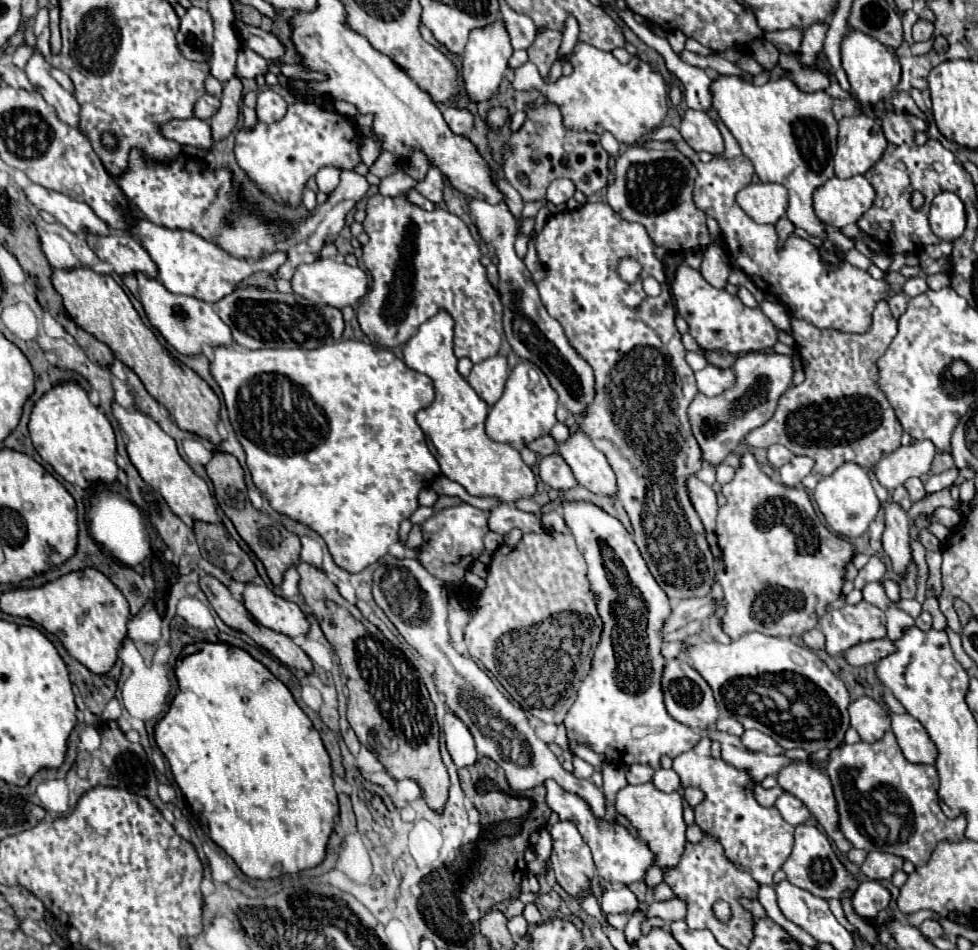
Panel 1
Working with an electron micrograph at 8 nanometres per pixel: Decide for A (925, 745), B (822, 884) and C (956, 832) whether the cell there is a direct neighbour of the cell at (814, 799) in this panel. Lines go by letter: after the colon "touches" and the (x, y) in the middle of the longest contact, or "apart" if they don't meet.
A: apart
B: touches (827, 836)
C: touches (837, 810)

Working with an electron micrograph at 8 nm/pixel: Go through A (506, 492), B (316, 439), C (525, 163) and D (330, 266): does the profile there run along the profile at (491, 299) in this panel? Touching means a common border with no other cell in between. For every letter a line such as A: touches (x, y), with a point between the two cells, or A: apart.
A: touches (428, 319)
B: touches (381, 346)
C: apart
D: touches (368, 290)

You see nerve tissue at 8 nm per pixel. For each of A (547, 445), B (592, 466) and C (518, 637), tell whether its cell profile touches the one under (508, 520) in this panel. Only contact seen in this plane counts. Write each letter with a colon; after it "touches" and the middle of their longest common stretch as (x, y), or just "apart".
A: apart
B: apart
C: touches (534, 532)

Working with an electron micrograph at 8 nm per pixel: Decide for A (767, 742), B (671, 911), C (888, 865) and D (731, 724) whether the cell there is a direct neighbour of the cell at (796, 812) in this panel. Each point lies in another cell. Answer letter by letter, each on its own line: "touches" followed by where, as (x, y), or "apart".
A: apart
B: apart
C: apart
D: apart

